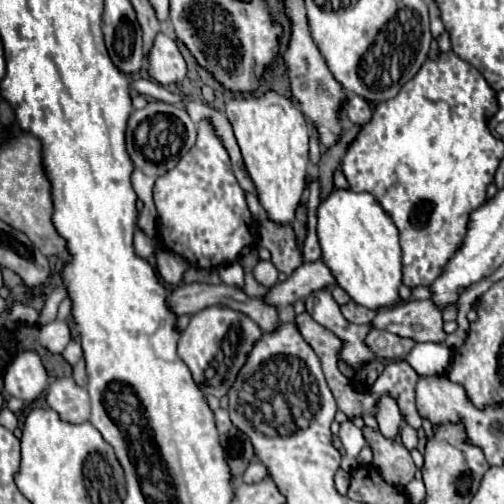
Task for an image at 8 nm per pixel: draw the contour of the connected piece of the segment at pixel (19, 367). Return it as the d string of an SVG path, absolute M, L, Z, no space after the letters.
M19 353L5 371L5 391L27 403L35 401L47 387L47 371L37 353Z

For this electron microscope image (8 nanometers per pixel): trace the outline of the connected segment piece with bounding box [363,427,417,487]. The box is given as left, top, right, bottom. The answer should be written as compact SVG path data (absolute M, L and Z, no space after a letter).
M365 427L363 435L369 447L373 449L373 465L381 471L383 479L389 485L405 487L415 477L417 471L405 445L401 445L399 441L385 439L381 433L373 431L371 427Z

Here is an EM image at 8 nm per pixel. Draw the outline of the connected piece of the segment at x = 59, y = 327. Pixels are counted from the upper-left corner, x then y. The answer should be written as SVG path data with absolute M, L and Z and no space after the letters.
M53 321L41 327L39 343L51 353L63 353L67 343L71 341L71 331L65 321Z

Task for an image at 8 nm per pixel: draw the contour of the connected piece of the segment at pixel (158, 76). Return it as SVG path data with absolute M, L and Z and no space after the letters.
M163 33L157 35L157 41L149 53L149 73L161 85L183 81L187 73L187 65L183 55L179 53L175 39Z

